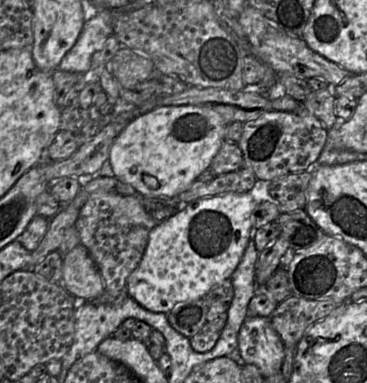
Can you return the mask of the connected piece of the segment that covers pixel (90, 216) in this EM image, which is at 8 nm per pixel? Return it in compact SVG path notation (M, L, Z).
M96 191L88 196L74 226L81 245L87 249L102 276L105 293L112 297L126 294L127 278L138 266L149 233L156 224L136 197L105 191Z

